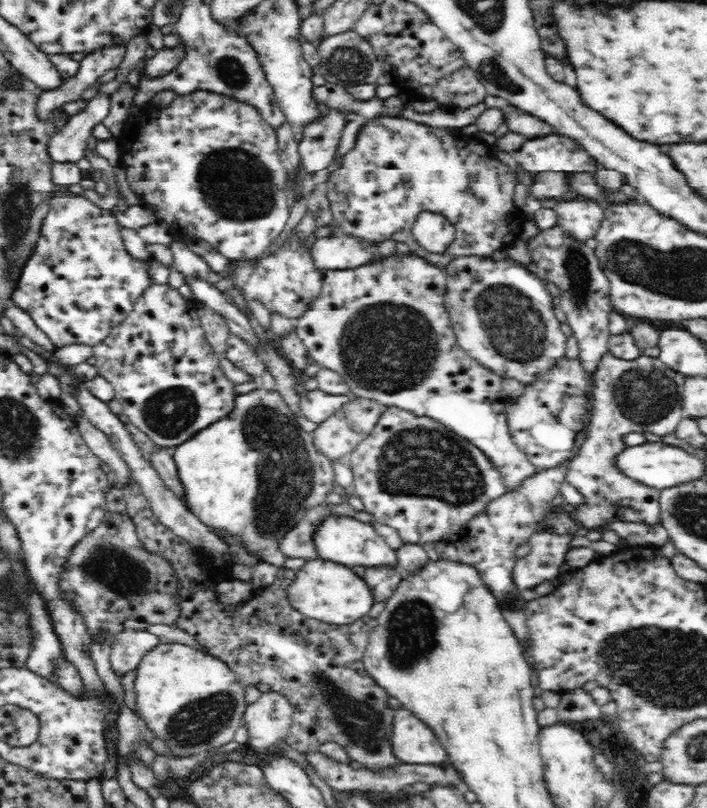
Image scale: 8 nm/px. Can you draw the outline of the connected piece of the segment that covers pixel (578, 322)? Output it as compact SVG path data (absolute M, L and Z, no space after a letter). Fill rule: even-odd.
M560 223L538 231L531 239L525 240L525 247L531 256L531 262L538 268L546 270L546 281L554 282L560 295L555 299L556 306L564 312L566 323L572 328L572 334L578 344L577 361L581 364L589 388L585 394L585 404L593 406L595 396L596 370L601 363L602 356L609 352L610 341L610 314L615 312L611 303L610 281L605 275L598 257L595 253L596 241L594 239L578 239L570 235Z

